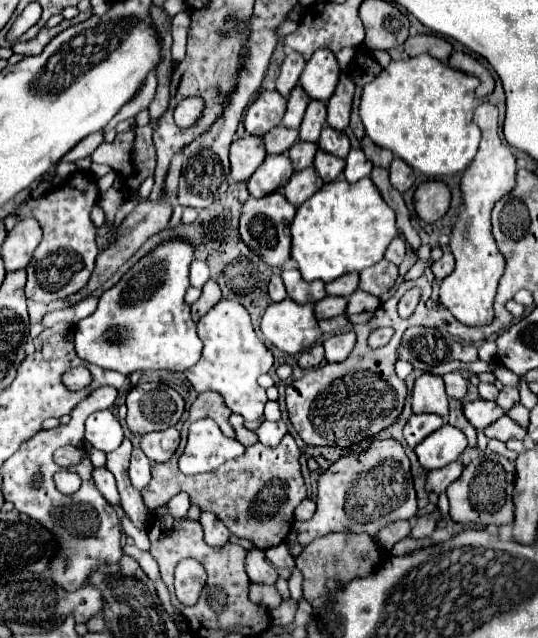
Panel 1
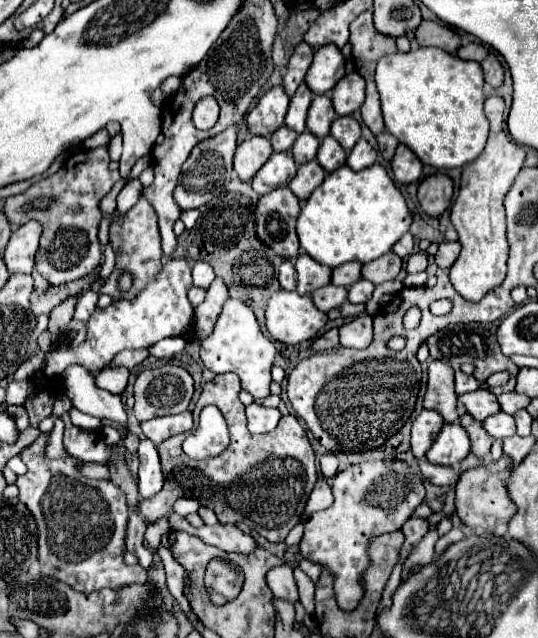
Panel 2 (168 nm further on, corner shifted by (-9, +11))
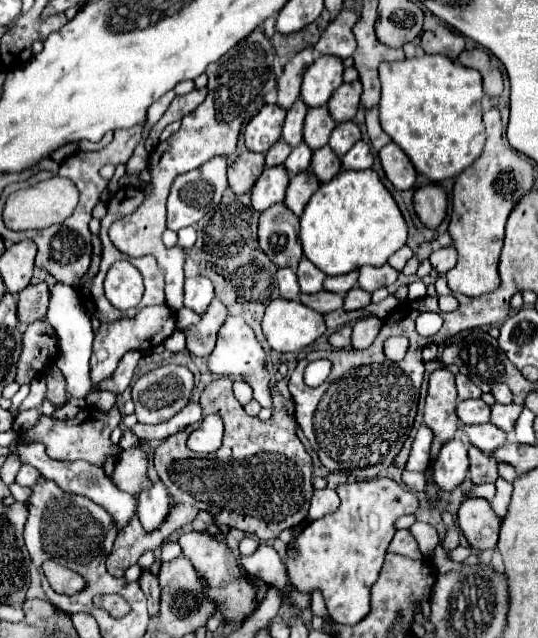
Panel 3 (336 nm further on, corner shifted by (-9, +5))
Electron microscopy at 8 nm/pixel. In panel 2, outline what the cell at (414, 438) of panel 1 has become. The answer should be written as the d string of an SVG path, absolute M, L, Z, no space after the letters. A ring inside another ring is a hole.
M421 410L421 414L413 420L411 428L411 450L417 458L423 458L431 448L435 436L443 426L443 416L435 410Z

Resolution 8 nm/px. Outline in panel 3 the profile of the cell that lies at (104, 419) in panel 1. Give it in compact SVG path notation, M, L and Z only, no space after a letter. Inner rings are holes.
M53 280L49 284L49 310L47 310L47 322L55 328L57 338L59 338L59 358L57 358L57 366L63 372L65 380L67 380L67 392L73 398L85 398L93 386L89 380L89 356L91 356L91 344L93 344L93 330L91 330L91 318L85 310L85 306L81 304L77 290L73 286L61 284L57 280Z

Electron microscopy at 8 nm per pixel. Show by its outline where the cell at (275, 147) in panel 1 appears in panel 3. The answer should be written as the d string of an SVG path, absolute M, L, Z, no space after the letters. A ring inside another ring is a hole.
M279 140L279 142L277 142L275 146L271 146L269 152L265 154L265 166L271 168L271 166L283 164L283 162L287 160L289 152L291 152L291 146L289 146L285 140Z

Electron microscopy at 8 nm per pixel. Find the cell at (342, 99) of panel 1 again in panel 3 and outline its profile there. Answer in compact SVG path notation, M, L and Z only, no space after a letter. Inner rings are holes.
M355 80L351 84L343 82L331 96L329 100L329 114L333 116L335 122L347 122L353 120L359 108L359 98L361 98L361 82Z

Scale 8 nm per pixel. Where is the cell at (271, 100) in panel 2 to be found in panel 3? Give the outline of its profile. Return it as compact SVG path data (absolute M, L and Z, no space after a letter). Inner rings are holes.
M277 104L263 106L245 126L245 134L243 134L245 146L251 152L265 154L281 138L283 120L285 120L285 110L281 110Z

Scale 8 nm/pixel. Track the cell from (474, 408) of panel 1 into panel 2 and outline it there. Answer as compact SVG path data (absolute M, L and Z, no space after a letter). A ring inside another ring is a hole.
M483 388L473 390L469 394L463 394L463 396L459 396L459 400L467 408L467 412L477 420L485 420L487 416L501 410L501 406L497 402L497 396L491 394L489 390L483 390Z

